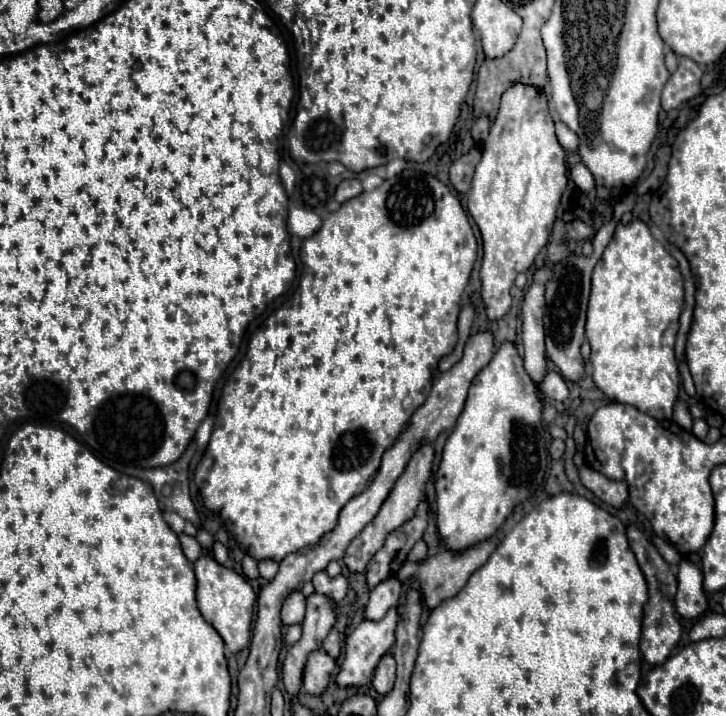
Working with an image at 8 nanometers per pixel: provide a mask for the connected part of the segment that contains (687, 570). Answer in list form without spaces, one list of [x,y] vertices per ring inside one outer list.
[[[691,561],[679,563],[677,573],[677,595],[675,595],[675,609],[685,619],[695,619],[707,609],[707,595],[703,591],[703,575]]]

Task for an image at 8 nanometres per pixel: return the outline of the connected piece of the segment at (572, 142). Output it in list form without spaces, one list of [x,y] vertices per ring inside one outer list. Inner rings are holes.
[[[555,121],[555,129],[557,129],[557,139],[559,139],[559,143],[561,143],[567,151],[577,151],[577,147],[579,147],[577,133],[571,131],[567,125],[563,125],[561,121]]]

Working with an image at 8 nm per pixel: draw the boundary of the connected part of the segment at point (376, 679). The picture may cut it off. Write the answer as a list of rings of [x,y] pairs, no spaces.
[[[383,655],[379,665],[375,667],[375,673],[373,673],[373,689],[379,693],[379,695],[387,695],[389,691],[393,691],[393,683],[395,683],[395,659],[393,655]]]

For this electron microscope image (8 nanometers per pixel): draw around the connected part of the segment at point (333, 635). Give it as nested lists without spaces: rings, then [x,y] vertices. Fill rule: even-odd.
[[[332,629],[329,635],[324,639],[322,648],[334,659],[337,659],[340,655],[340,638],[339,632],[336,629]]]

